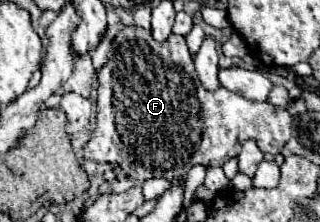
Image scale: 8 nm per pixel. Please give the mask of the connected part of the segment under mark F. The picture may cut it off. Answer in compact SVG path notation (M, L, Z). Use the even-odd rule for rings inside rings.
M195 25L185 39L171 35L167 43L157 43L151 31L141 27L127 27L115 37L113 59L101 67L101 75L97 71L97 127L85 145L87 159L117 163L123 173L143 181L149 177L177 179L187 175L197 163L223 167L227 159L239 155L247 139L255 139L263 153L281 153L291 137L293 117L285 109L273 109L269 103L245 101L245 97L225 87L219 87L215 93L203 89L191 53L197 53L205 33ZM197 101L201 137L197 137Z

